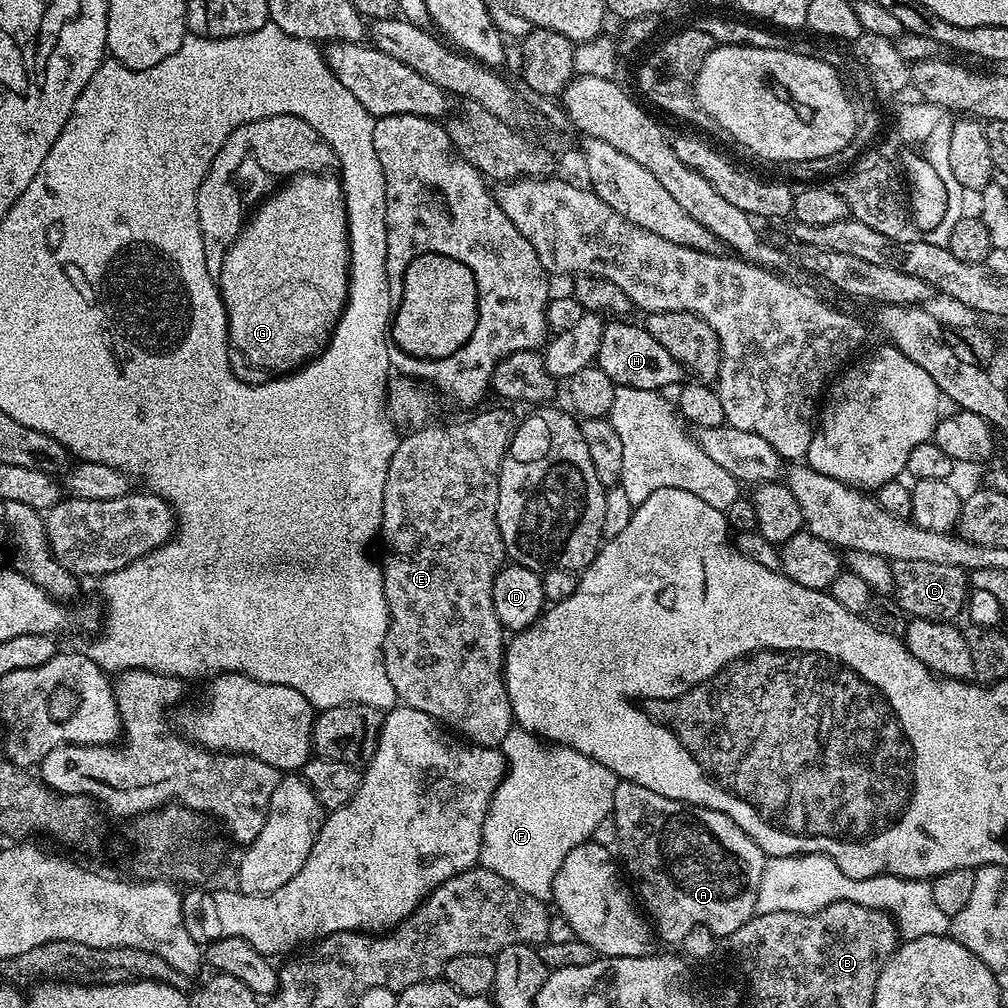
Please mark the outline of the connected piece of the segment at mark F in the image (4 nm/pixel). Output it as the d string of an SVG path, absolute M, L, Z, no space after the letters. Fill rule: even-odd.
M519 726L508 731L499 749L504 754L506 771L484 819L479 863L498 874L498 878L506 878L510 886L518 886L518 890L548 902L552 899L554 874L558 874L558 866L566 862L566 854L570 854L574 846L589 843L594 826L612 814L618 778L606 770L602 762L594 762L594 758L586 758L586 754L578 754L578 750L562 744L545 742Z

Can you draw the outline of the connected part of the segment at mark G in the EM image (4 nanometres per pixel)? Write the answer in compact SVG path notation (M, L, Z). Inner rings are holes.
M303 172L297 176L287 177L284 184L275 189L267 198L259 201L256 213L247 217L246 223L240 229L236 241L228 247L219 261L218 287L220 296L224 299L224 309L228 315L228 338L233 349L236 348L252 364L260 368L277 368L280 374L296 371L303 368L310 360L316 359L332 339L333 325L328 324L328 308L333 314L344 311L344 305L348 302L348 215L346 214L346 202L344 201L343 183L335 175L322 172Z

